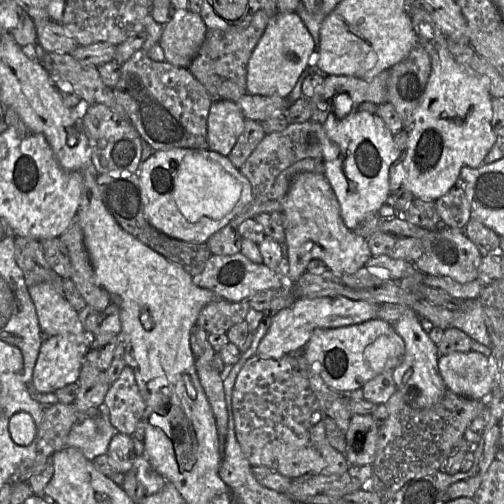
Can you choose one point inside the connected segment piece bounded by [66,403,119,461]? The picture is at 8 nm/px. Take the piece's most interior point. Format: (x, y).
(92, 436)

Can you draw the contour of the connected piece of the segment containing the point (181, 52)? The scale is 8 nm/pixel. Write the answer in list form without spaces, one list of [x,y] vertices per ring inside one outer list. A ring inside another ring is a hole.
[[[189,10],[173,15],[163,25],[160,47],[168,63],[187,68],[205,40],[206,27],[199,14]]]

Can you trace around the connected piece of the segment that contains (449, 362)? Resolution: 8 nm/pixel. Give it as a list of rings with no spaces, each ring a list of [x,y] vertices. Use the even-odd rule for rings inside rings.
[[[453,352],[439,356],[438,366],[442,379],[448,390],[460,396],[486,401],[493,388],[498,386],[499,363],[493,355],[487,357],[480,352]]]

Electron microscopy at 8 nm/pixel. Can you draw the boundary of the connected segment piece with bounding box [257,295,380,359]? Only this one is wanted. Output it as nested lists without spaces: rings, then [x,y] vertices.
[[[342,295],[298,298],[292,306],[281,310],[273,318],[265,336],[259,343],[257,354],[272,359],[280,359],[287,354],[297,354],[305,348],[314,330],[350,326],[375,319],[379,305],[349,299]]]

